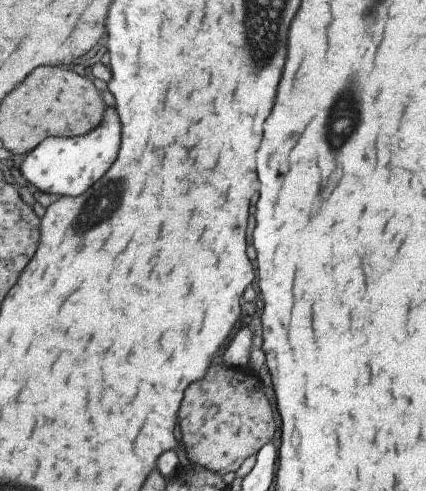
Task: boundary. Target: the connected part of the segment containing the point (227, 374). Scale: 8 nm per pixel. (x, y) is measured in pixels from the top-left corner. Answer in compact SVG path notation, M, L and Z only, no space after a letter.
M214 358L210 364L210 370L202 380L196 384L190 384L184 392L184 400L180 406L180 418L178 418L178 428L182 434L187 458L198 465L206 467L212 472L224 475L226 472L236 472L242 462L256 454L258 450L268 444L276 436L276 424L274 424L274 412L272 406L262 392L260 380L246 370L236 370L236 368L226 368L220 364L220 358Z

